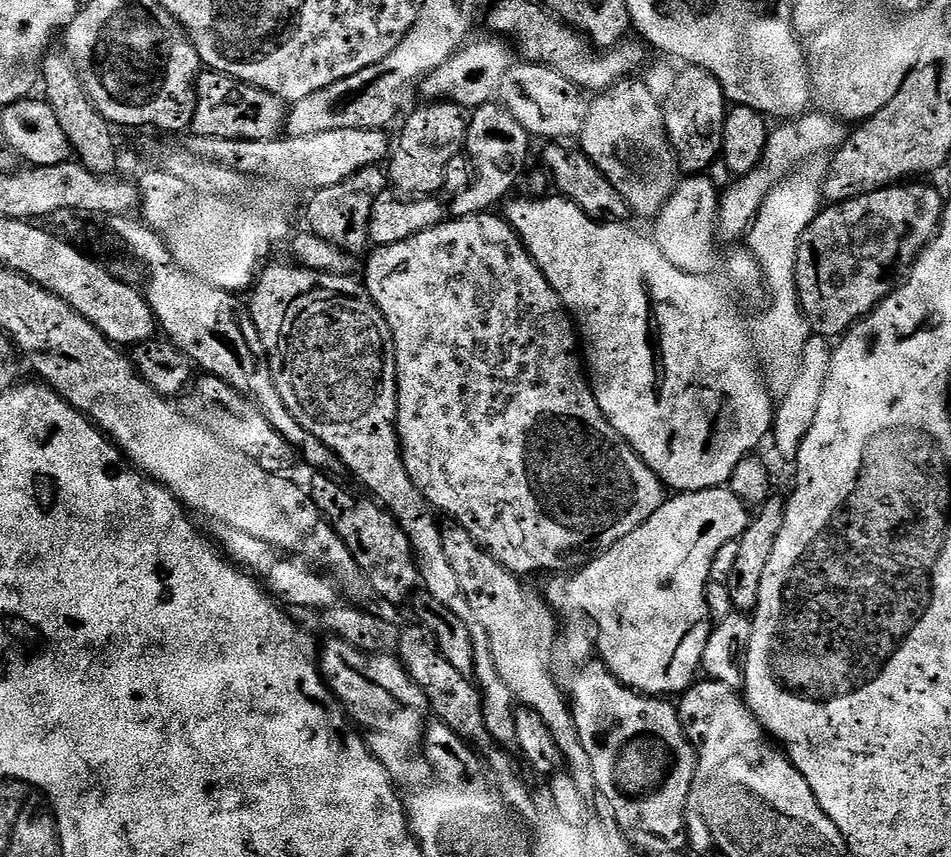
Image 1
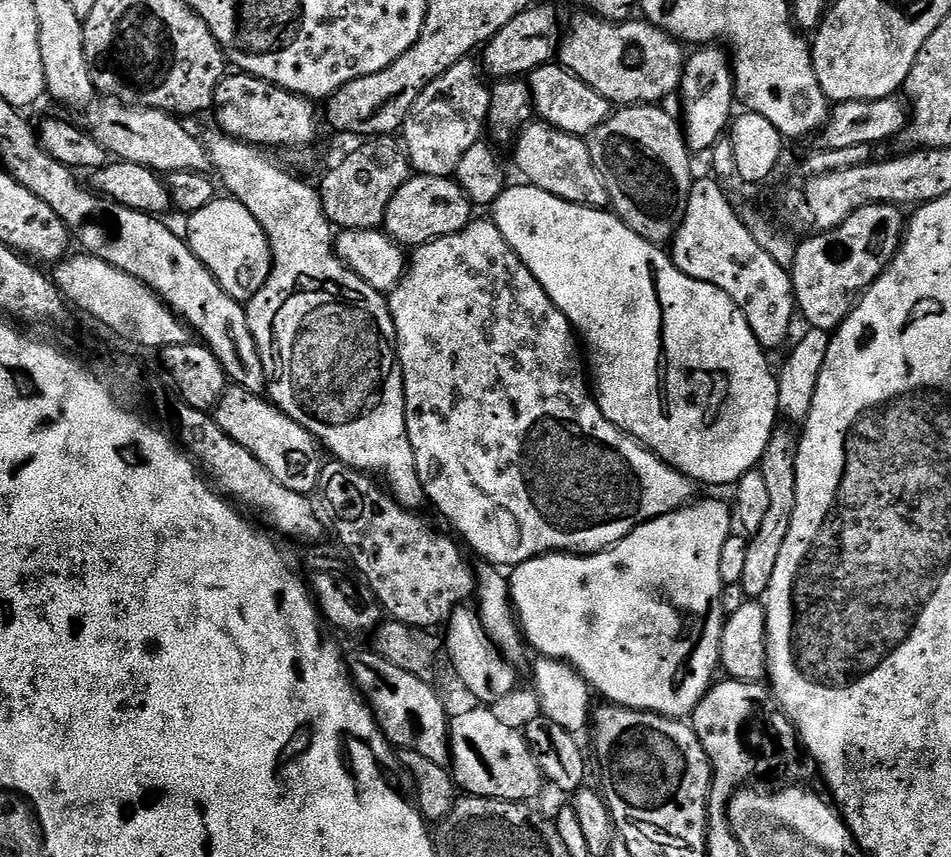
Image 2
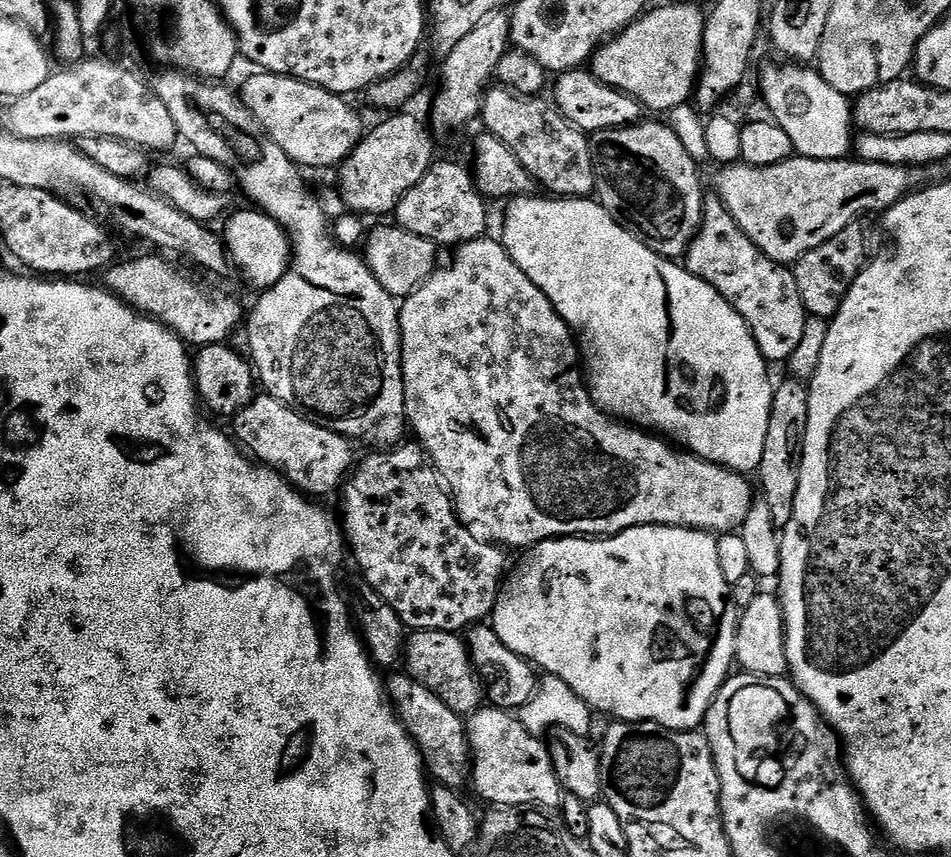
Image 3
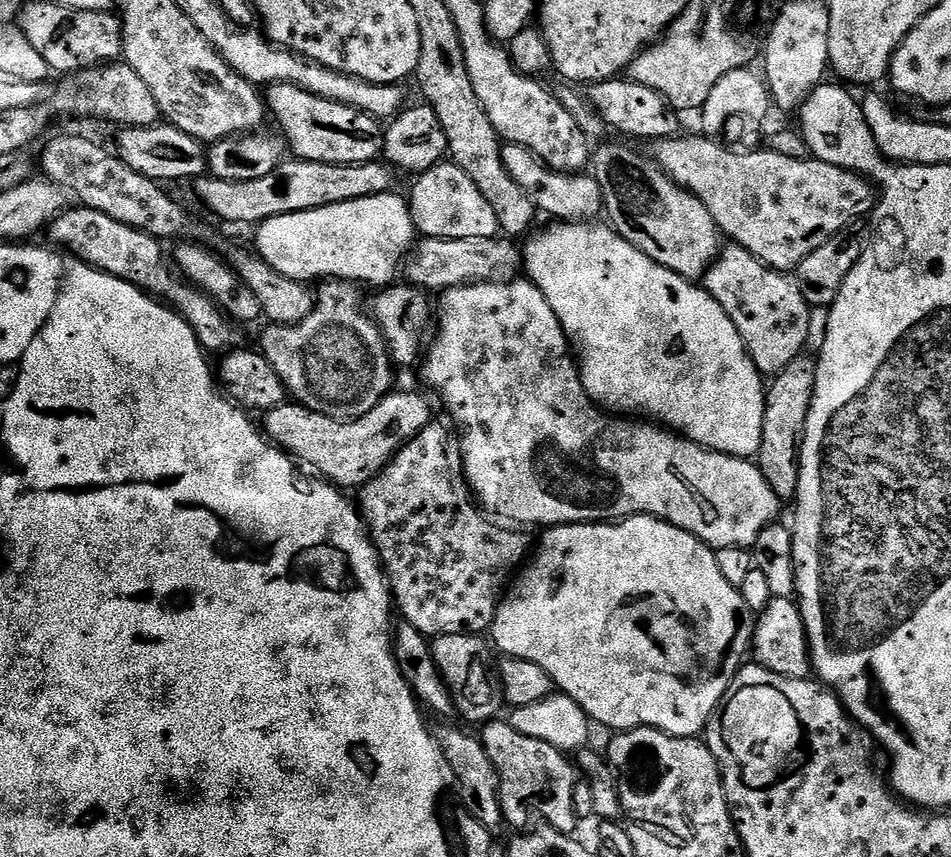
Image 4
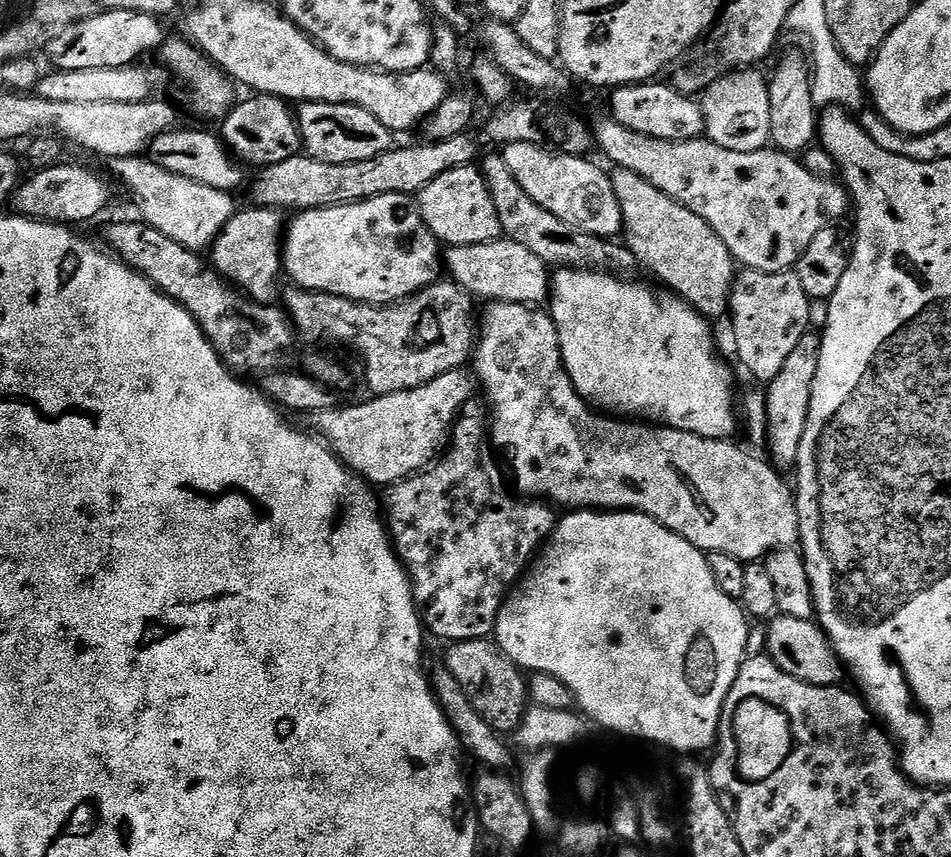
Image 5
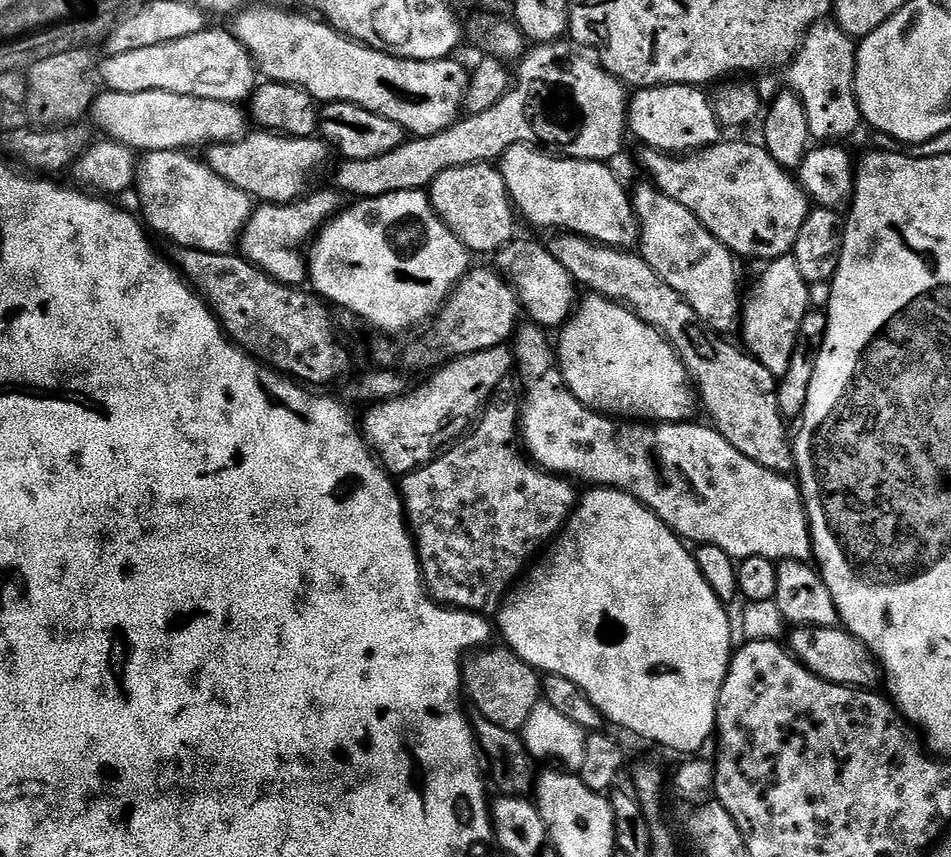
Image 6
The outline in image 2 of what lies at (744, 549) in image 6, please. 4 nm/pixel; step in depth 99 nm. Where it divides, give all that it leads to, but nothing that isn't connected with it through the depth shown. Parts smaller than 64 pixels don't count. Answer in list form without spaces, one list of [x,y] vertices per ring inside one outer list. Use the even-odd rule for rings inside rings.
[[[473,219],[472,223],[466,225],[458,234],[450,234],[446,238],[438,238],[434,242],[424,244],[421,248],[415,249],[415,251],[411,253],[410,263],[407,265],[404,275],[400,277],[400,281],[396,283],[396,287],[387,293],[386,299],[388,309],[392,315],[392,321],[396,327],[396,355],[400,361],[400,373],[404,379],[406,434],[410,438],[410,446],[414,450],[414,462],[418,470],[418,478],[424,487],[427,503],[429,505],[433,504],[433,506],[452,523],[453,530],[451,529],[451,531],[455,533],[465,545],[468,543],[469,546],[484,559],[484,562],[492,566],[505,566],[504,564],[508,564],[507,566],[515,566],[535,556],[543,556],[545,552],[567,552],[569,554],[591,554],[600,552],[603,548],[610,548],[612,545],[617,544],[622,538],[626,538],[635,528],[640,524],[645,524],[647,520],[653,520],[659,516],[676,512],[679,508],[685,507],[685,505],[693,499],[693,481],[689,480],[687,476],[684,476],[678,470],[671,468],[668,464],[662,463],[653,452],[649,452],[648,449],[645,448],[643,444],[639,444],[633,436],[626,435],[622,429],[618,426],[614,426],[604,417],[602,410],[596,405],[595,395],[590,391],[590,384],[586,379],[586,364],[585,361],[584,364],[580,361],[582,348],[578,343],[578,336],[571,322],[566,318],[566,314],[562,314],[562,310],[558,310],[558,306],[554,306],[554,302],[546,294],[546,290],[540,288],[540,283],[532,277],[528,267],[518,258],[518,254],[514,254],[514,250],[508,245],[506,238],[502,238],[498,226],[493,224],[491,219]]]

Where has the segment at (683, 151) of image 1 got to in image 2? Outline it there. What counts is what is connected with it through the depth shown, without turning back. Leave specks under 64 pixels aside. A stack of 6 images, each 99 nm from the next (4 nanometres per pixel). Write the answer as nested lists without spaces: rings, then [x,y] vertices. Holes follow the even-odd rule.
[[[700,46],[684,61],[684,77],[680,80],[678,101],[682,117],[682,135],[689,153],[707,153],[729,131],[733,119],[734,77],[729,57],[720,46]]]

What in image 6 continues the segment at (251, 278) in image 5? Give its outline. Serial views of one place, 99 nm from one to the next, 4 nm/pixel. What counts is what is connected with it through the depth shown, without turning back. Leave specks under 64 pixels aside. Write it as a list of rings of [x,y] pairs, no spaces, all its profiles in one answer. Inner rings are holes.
[[[339,191],[320,192],[317,196],[309,195],[307,198],[295,200],[293,204],[266,204],[261,203],[252,213],[252,218],[243,230],[239,239],[238,248],[244,259],[257,264],[264,272],[268,272],[283,284],[300,286],[309,279],[310,260],[304,257],[304,251],[309,251],[310,245],[319,237],[322,229],[345,207],[346,200]]]

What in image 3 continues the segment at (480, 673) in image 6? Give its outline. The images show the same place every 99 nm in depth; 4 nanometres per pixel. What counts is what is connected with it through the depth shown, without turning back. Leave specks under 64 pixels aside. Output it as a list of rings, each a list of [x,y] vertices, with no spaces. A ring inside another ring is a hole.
[[[442,630],[413,631],[404,646],[403,663],[407,675],[426,686],[430,694],[438,694],[438,698],[459,716],[467,718],[481,707],[482,681],[468,659],[468,646],[463,635]]]

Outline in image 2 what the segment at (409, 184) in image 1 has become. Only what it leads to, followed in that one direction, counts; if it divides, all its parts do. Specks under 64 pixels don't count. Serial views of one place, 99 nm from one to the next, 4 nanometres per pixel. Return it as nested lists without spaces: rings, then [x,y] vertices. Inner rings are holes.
[[[465,58],[450,66],[450,70],[434,78],[434,82],[418,94],[414,106],[410,106],[402,129],[402,147],[408,153],[413,173],[455,177],[462,158],[466,158],[466,150],[481,143],[483,136],[480,135],[486,132],[492,90],[487,83],[484,85],[481,65],[474,61]]]

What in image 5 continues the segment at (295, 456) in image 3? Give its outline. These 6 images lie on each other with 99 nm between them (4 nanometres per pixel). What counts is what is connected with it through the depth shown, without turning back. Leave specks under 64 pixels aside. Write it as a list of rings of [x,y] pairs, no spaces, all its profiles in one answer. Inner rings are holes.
[[[457,370],[442,374],[434,378],[434,382],[426,382],[426,386],[418,386],[414,390],[402,390],[398,394],[385,396],[373,395],[368,398],[372,400],[366,401],[365,404],[352,404],[349,408],[337,406],[315,417],[316,424],[320,427],[318,432],[328,447],[356,475],[363,476],[373,486],[379,484],[391,486],[400,480],[407,480],[417,472],[425,471],[437,459],[438,453],[445,447],[446,433],[453,427],[454,421],[464,409],[469,407],[471,400],[468,399],[472,396],[472,384],[474,388],[473,377],[467,371]]]

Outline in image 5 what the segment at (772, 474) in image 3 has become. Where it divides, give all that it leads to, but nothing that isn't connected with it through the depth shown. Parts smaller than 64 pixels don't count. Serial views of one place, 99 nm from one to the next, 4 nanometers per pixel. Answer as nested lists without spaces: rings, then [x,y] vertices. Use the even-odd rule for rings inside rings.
[[[810,330],[794,346],[793,352],[786,357],[778,378],[767,381],[766,395],[768,414],[767,455],[777,469],[795,469],[800,462],[802,434],[806,434],[806,422],[810,414],[810,402],[814,390],[814,378],[818,374],[818,358],[822,350],[822,336],[819,331]]]

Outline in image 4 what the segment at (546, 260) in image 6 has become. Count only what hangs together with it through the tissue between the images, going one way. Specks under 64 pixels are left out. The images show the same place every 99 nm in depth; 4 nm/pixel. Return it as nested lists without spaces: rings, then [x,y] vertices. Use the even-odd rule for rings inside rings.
[[[420,238],[414,245],[414,251],[406,260],[407,283],[423,288],[432,294],[440,294],[450,288],[463,284],[478,284],[486,280],[508,278],[522,264],[522,252],[515,248],[508,238]]]

